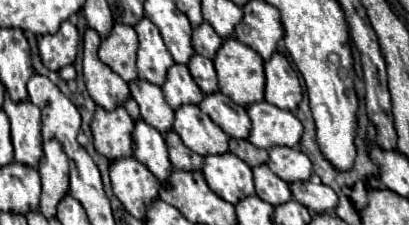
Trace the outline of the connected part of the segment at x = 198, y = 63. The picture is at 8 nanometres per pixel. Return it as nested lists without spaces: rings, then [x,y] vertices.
[[[194,55],[190,65],[190,75],[194,77],[196,85],[206,93],[210,95],[212,91],[218,91],[218,79],[216,79],[216,69],[214,69],[214,63],[202,55]]]

